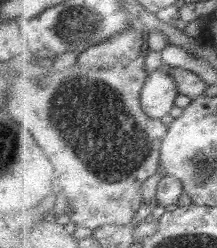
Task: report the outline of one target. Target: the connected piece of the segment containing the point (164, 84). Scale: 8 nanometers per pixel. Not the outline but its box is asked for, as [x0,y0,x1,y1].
[142,66,180,119]

